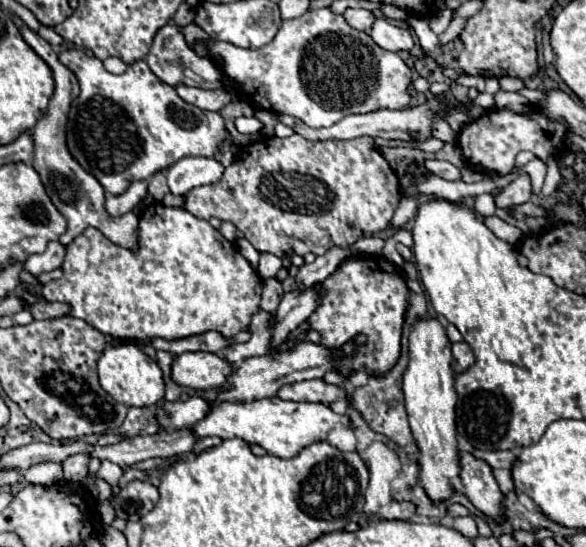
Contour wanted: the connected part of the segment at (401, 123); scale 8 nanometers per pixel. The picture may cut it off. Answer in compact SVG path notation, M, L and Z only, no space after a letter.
M429 99L425 101L423 105L417 105L417 107L411 107L411 109L399 109L399 111L393 111L393 109L379 109L379 111L373 111L373 113L365 113L365 115L347 115L345 119L341 119L339 123L331 125L331 127L321 127L321 129L313 129L313 127L307 127L303 121L297 121L295 117L289 117L285 113L275 113L275 117L289 125L295 133L303 135L305 139L309 141L325 141L325 139L355 139L355 137L361 137L361 135L369 135L369 137L383 137L383 139L429 139L431 137L431 119L441 113L443 105L439 103L439 99Z

